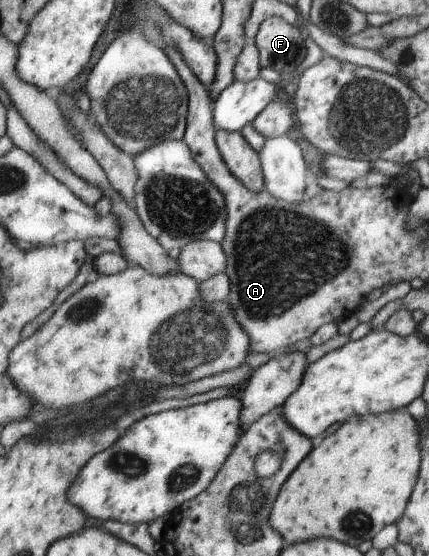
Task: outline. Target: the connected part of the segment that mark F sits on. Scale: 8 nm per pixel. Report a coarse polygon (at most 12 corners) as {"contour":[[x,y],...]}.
{"contour":[[279,16],[254,41],[261,69],[293,73],[307,57],[300,29]]}

